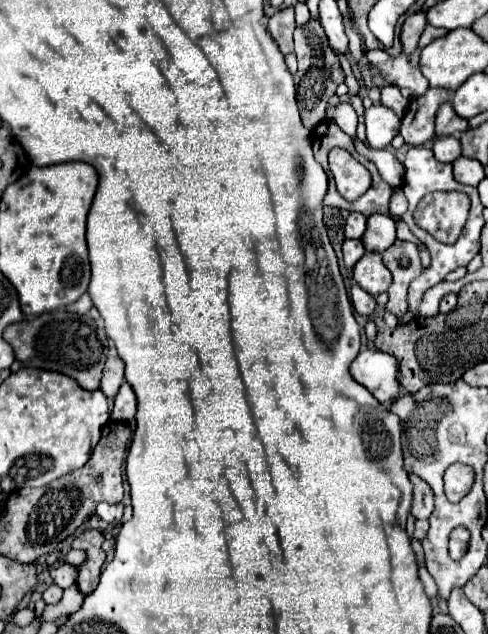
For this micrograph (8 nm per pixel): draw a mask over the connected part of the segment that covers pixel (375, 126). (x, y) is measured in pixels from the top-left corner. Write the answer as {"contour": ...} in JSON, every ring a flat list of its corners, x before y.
{"contour":[[375,104,365,110,365,128,367,128,367,142,371,148,385,148,391,140,399,134,401,120,395,116,393,110,385,108,383,104]]}

